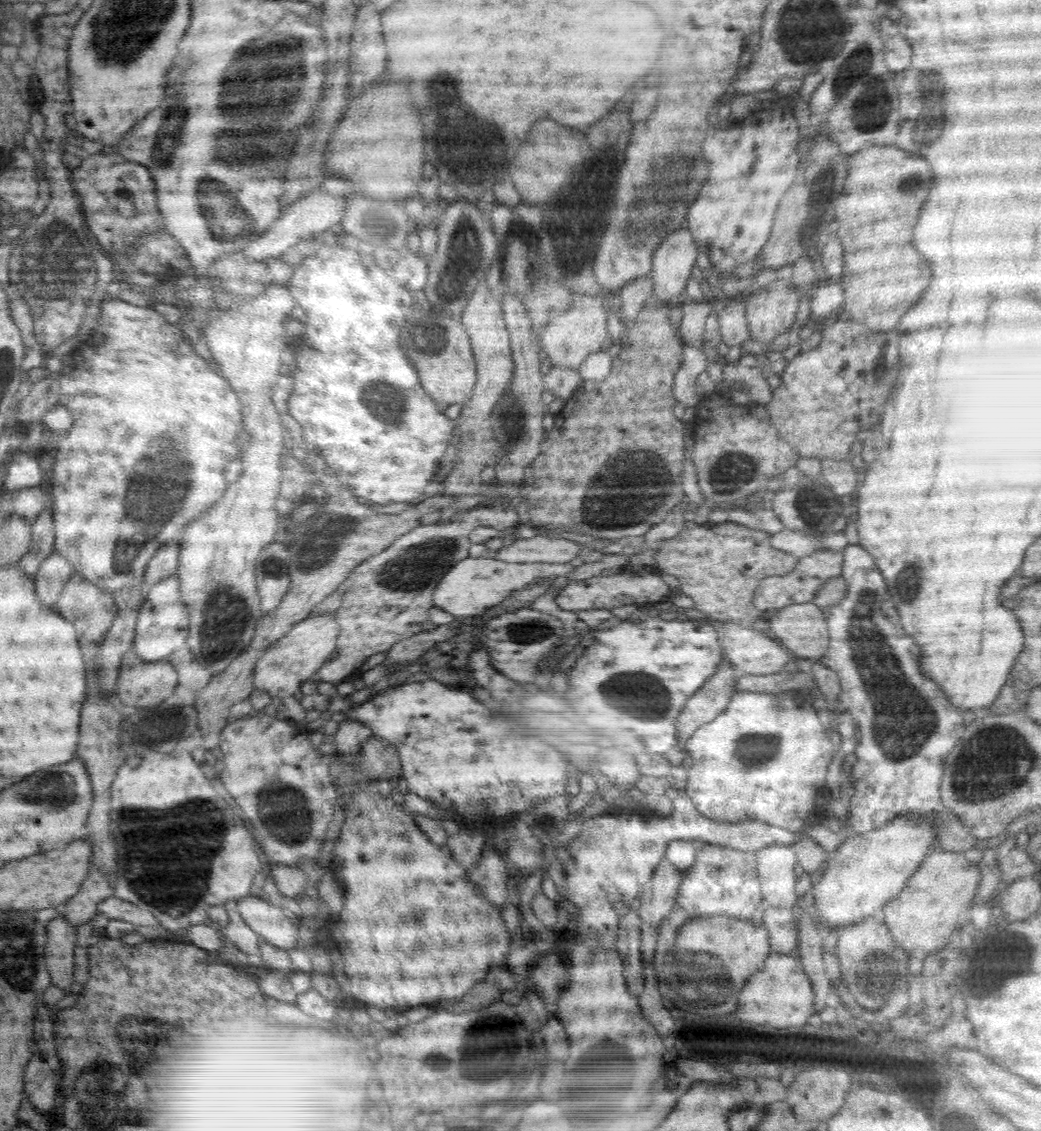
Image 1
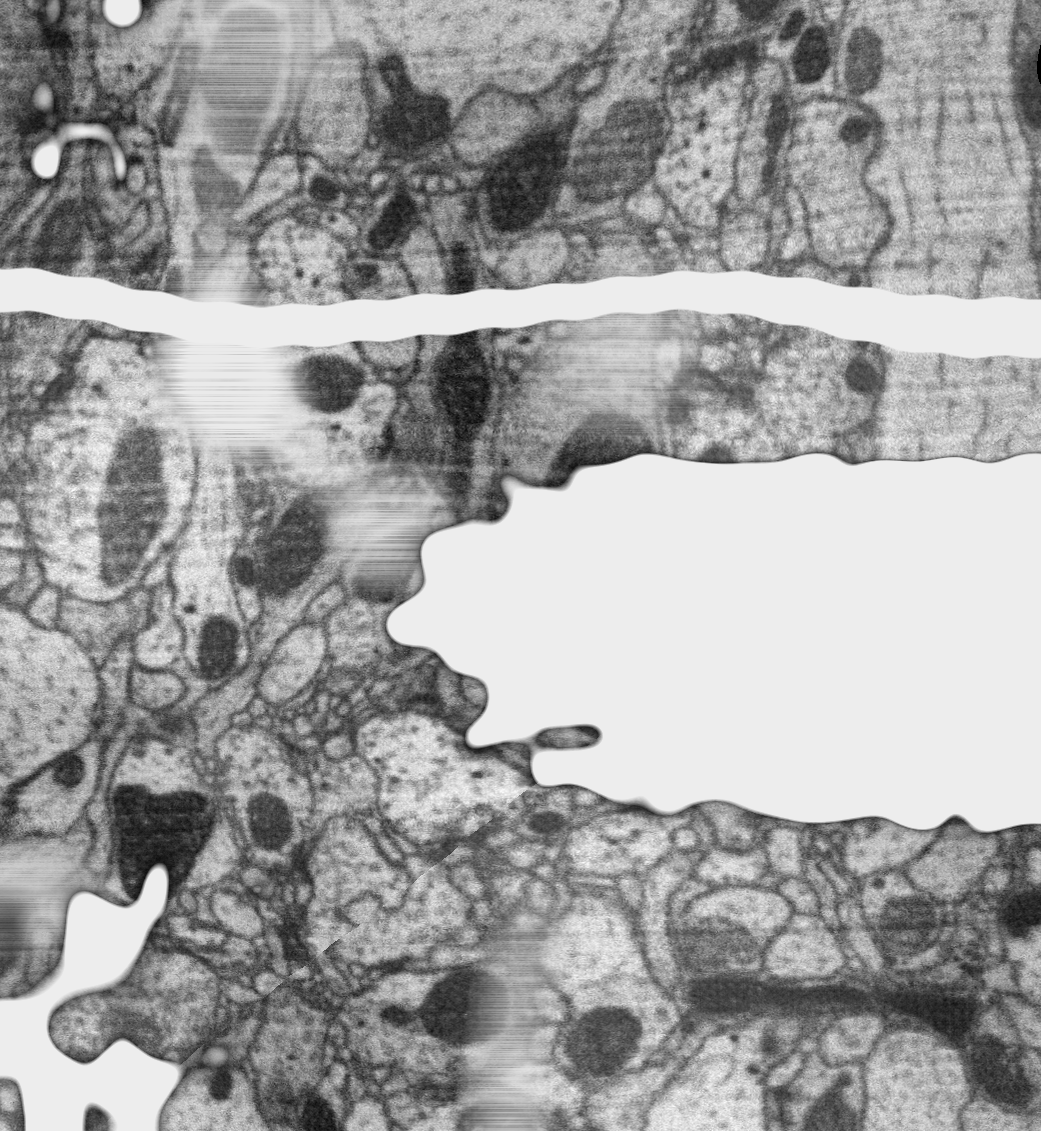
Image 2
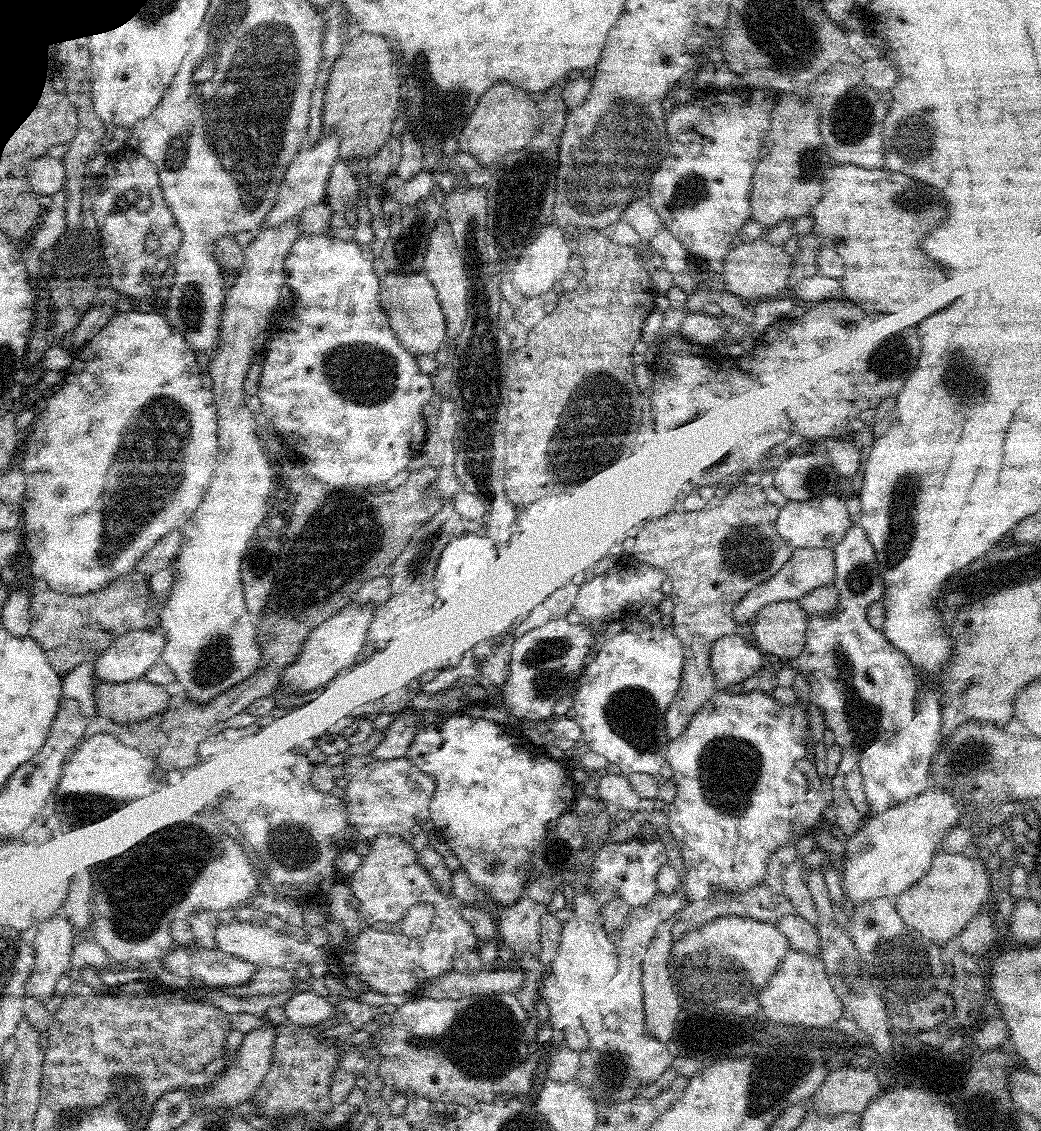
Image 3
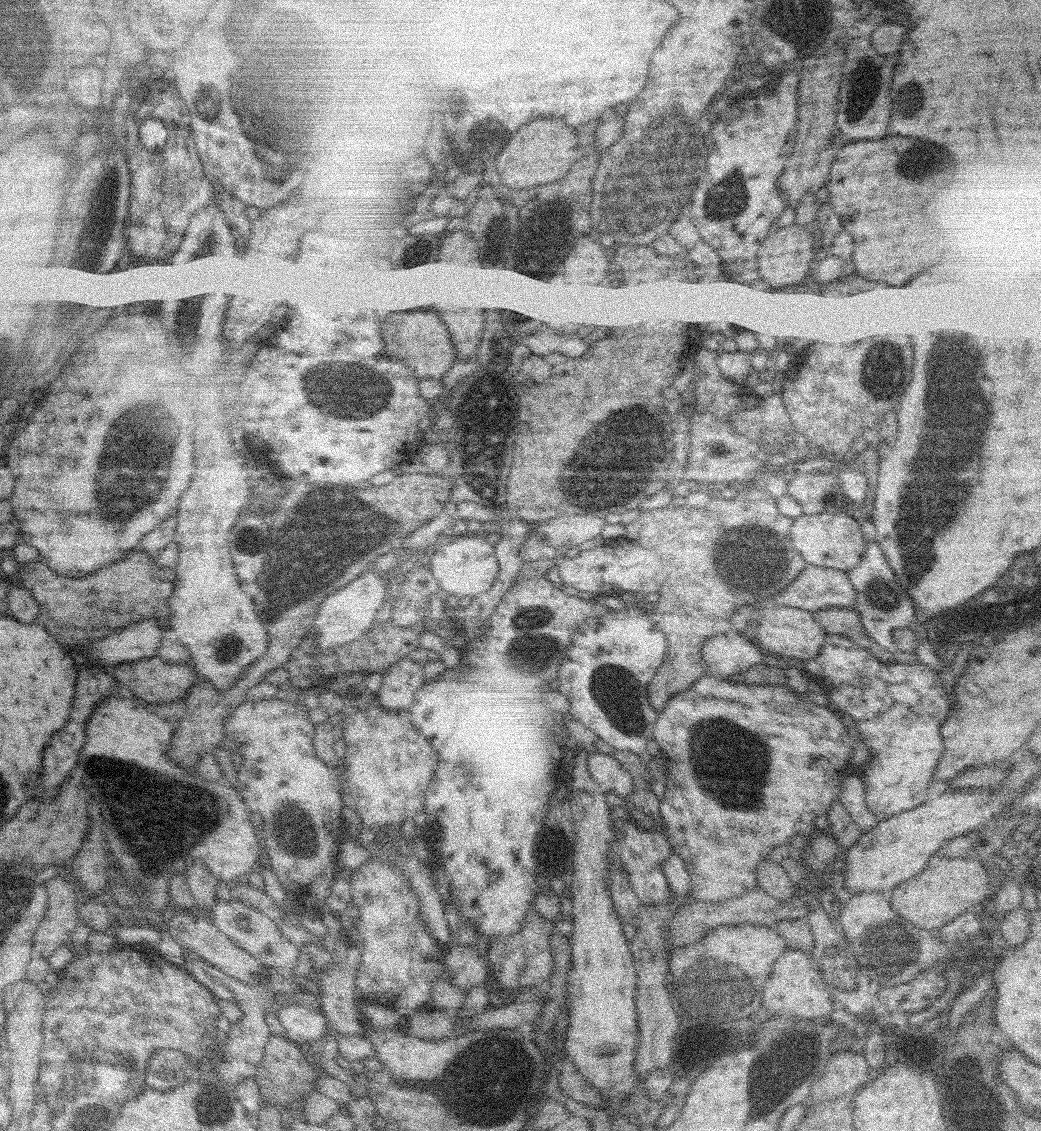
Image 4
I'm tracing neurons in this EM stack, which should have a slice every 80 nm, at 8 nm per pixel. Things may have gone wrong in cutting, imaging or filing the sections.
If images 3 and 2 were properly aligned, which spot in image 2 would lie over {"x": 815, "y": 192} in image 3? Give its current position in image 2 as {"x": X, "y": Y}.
{"x": 787, "y": 135}

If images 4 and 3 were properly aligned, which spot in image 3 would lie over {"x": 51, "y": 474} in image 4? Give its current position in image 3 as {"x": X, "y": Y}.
{"x": 65, "y": 465}

